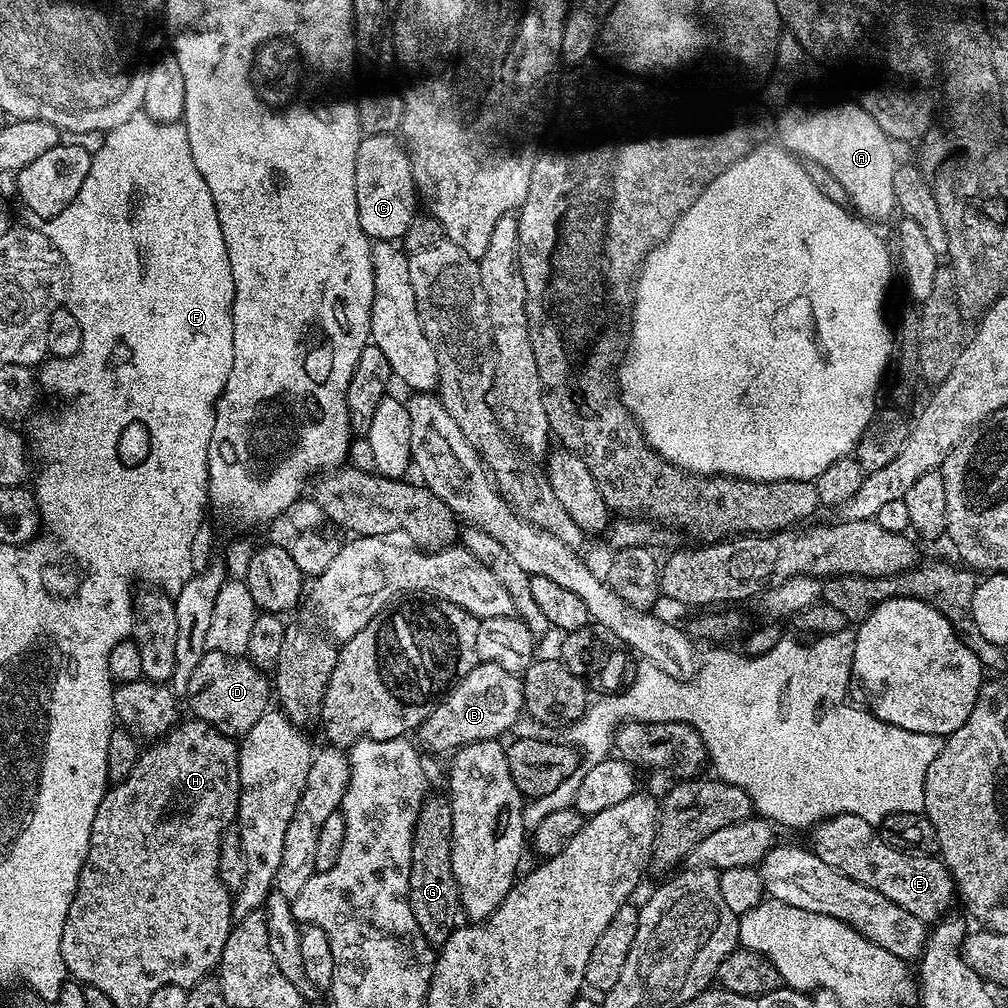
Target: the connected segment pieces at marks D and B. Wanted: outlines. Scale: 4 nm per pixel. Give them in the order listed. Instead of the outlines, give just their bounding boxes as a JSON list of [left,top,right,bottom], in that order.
[[186,651,274,738],[418,662,524,753]]

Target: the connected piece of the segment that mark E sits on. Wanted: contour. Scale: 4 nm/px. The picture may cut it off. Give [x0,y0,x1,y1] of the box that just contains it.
[810,814,954,922]

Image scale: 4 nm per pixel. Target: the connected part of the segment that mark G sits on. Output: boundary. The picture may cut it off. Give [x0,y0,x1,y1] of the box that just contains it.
[408,795,462,946]

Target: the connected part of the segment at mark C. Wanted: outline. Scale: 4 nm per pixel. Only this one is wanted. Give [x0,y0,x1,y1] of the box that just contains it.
[354,134,418,242]

